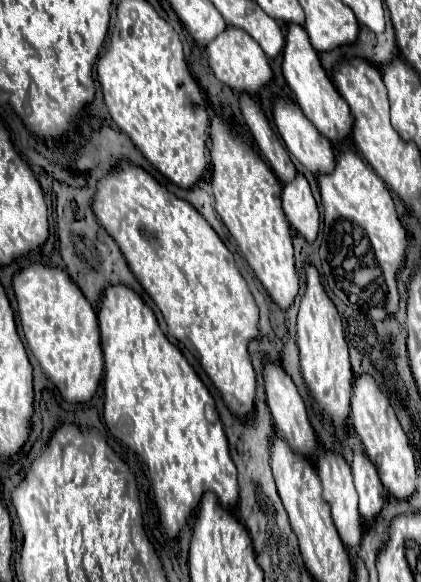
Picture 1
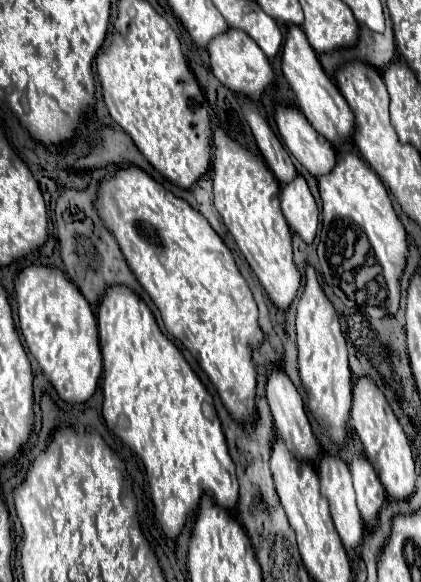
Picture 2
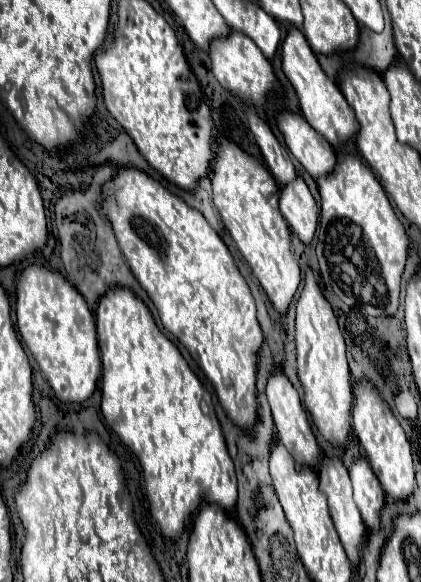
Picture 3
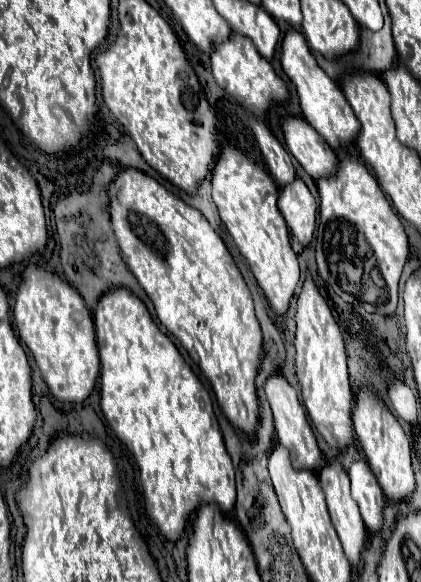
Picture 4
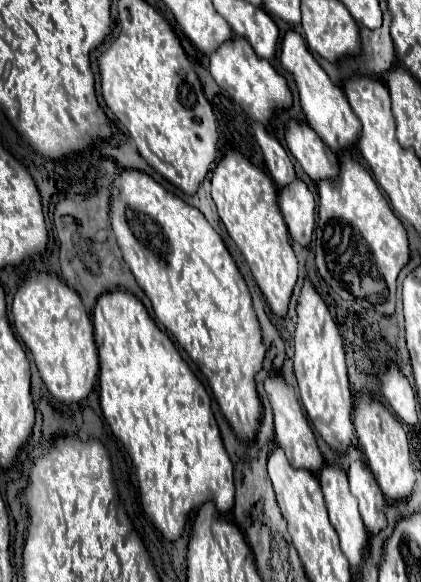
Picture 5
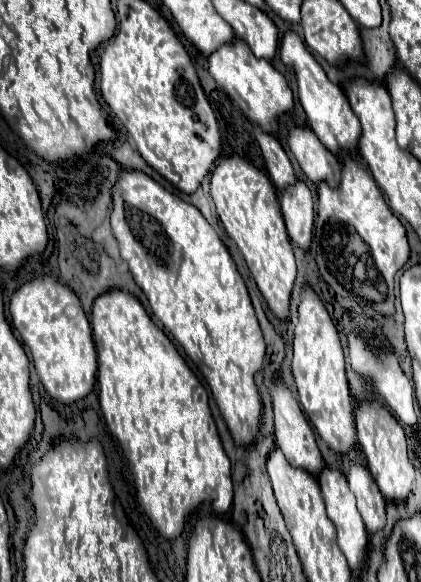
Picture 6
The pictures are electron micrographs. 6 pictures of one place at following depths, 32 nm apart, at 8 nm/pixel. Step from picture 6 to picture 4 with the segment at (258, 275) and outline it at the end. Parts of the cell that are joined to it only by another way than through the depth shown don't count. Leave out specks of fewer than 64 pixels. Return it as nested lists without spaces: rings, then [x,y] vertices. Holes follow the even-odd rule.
[[[226,144],[216,160],[212,172],[212,198],[218,206],[218,214],[234,238],[238,250],[248,260],[252,274],[264,290],[272,310],[286,314],[300,280],[298,260],[290,246],[290,230],[278,210],[278,188],[268,172],[238,148]]]

